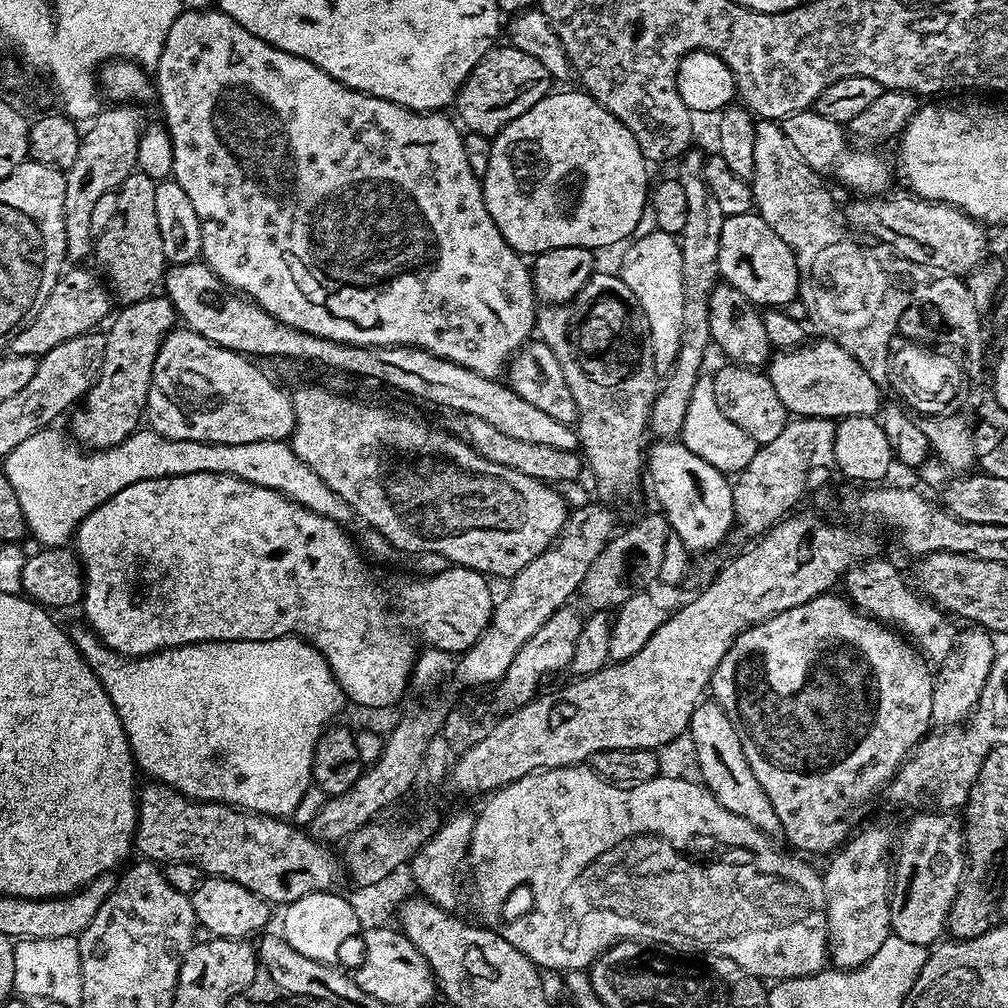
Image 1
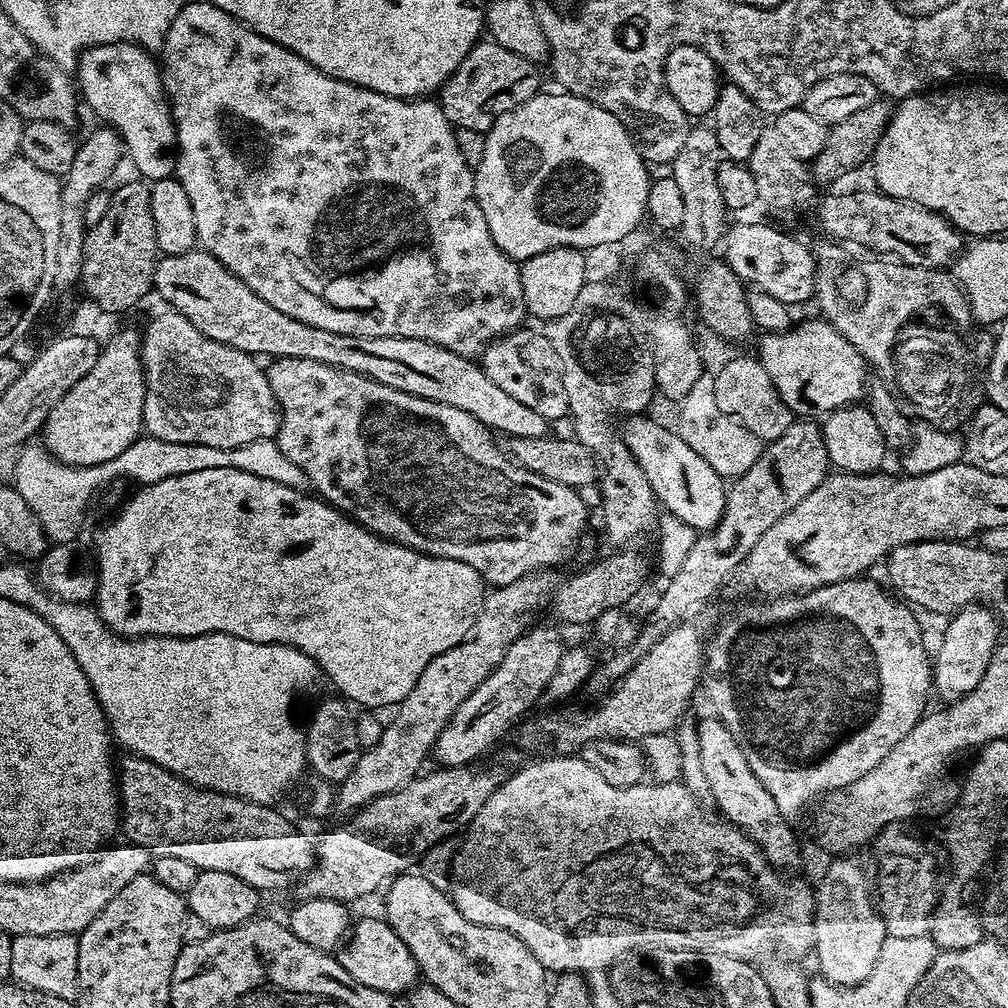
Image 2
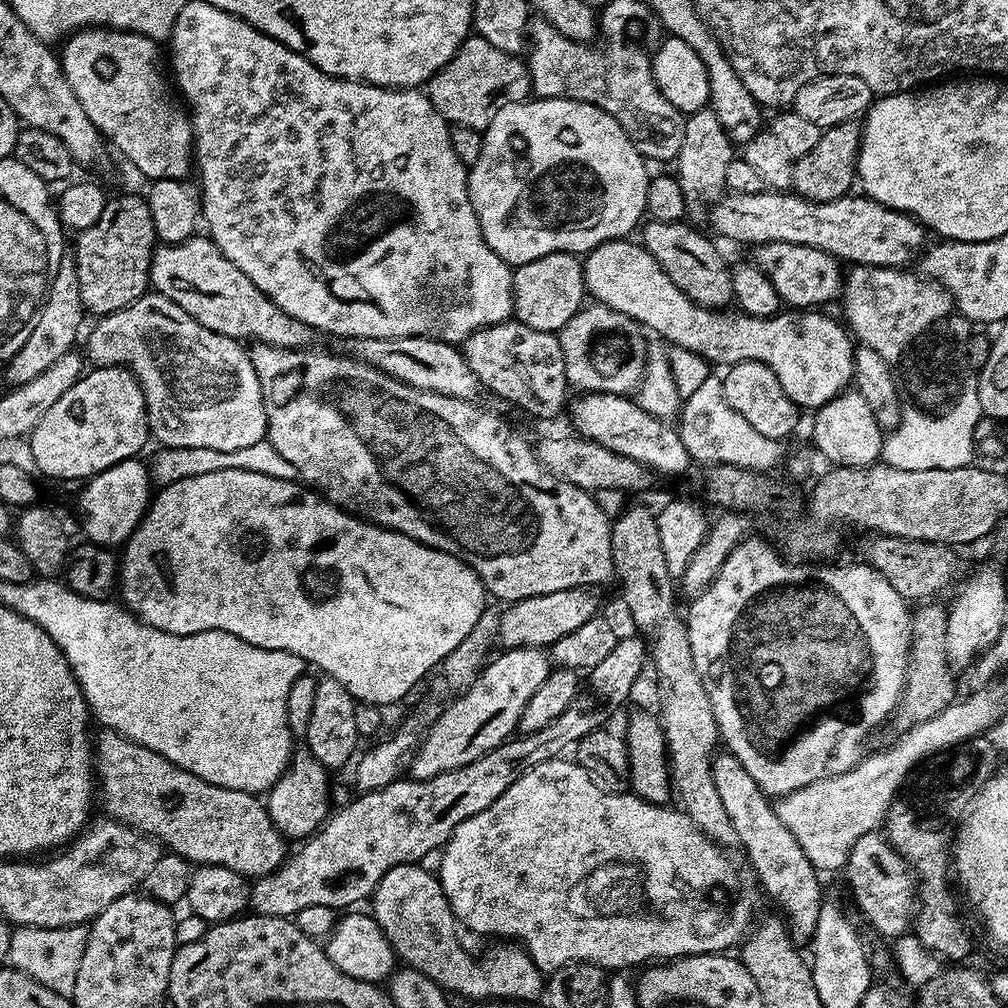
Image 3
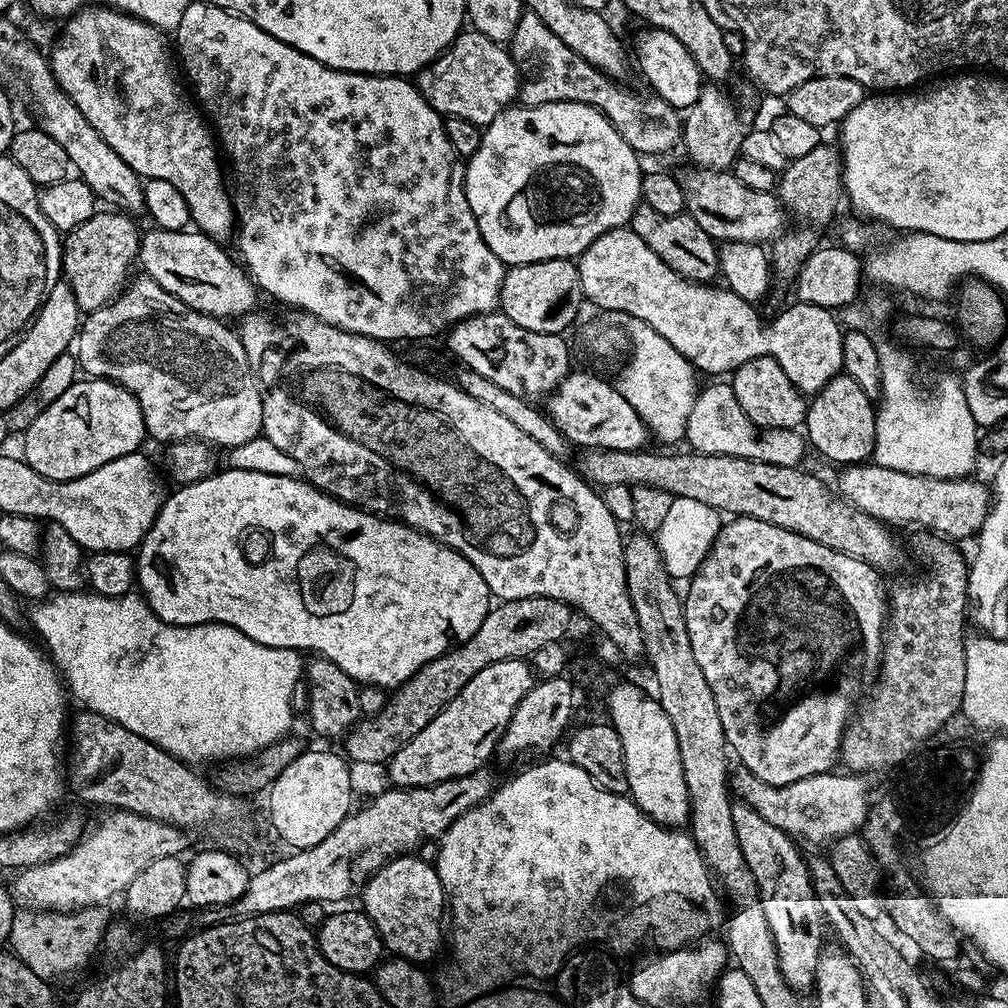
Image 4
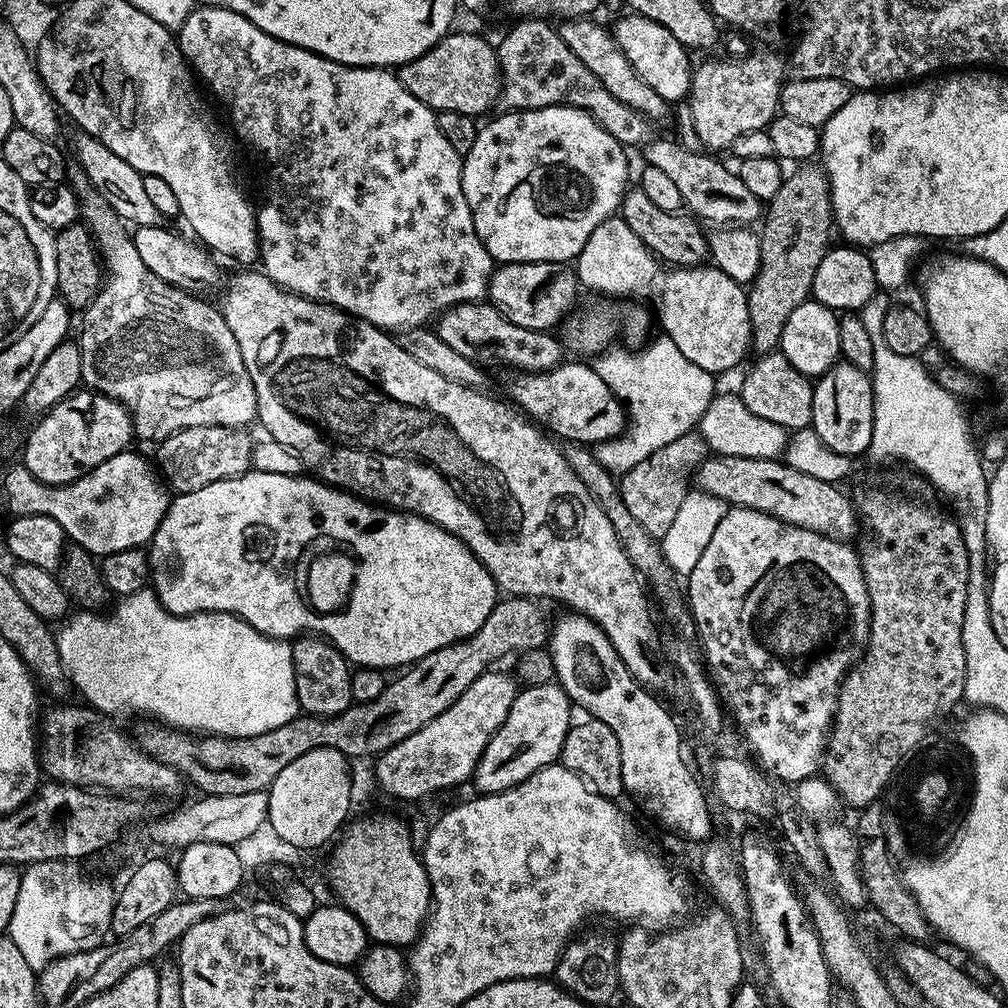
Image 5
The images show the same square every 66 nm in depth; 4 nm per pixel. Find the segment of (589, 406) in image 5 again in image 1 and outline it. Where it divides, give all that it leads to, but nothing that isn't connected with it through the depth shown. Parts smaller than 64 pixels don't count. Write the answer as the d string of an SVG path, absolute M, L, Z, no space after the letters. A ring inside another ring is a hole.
M662 438L653 441L646 452L646 476L652 479L652 492L656 495L659 511L668 519L669 529L682 541L689 553L708 552L716 548L734 528L735 512L732 505L733 481L714 466L690 452L681 441Z

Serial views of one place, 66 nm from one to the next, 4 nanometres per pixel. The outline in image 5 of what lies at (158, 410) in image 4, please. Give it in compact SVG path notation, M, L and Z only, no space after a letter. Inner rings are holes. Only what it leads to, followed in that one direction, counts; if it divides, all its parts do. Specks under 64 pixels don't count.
M79 166L73 167L73 172L71 169L70 183L80 198L80 220L88 225L88 231L96 241L103 272L100 293L82 312L84 325L78 337L81 381L91 391L123 404L132 414L132 427L139 439L141 436L144 440L159 442L190 426L243 429L248 426L244 424L251 420L253 423L257 419L254 382L246 370L246 362L242 362L242 350L238 350L238 342L234 342L234 334L230 334L230 326L226 326L219 307L215 303L207 304L204 301L207 299L184 292L146 270L146 262L138 255L125 221L106 198L96 193L96 188Z

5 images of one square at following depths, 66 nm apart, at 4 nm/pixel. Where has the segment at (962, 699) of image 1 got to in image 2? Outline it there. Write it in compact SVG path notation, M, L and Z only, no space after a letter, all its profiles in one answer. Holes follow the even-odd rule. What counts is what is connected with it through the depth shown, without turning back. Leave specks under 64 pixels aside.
M983 605L966 607L949 620L952 621L940 640L940 649L934 652L934 659L931 661L932 686L935 695L940 695L944 702L961 700L966 694L970 694L970 690L974 690L974 686L978 686L978 682L982 682L982 674L986 674L986 666L991 662L1001 639L997 617L985 610Z

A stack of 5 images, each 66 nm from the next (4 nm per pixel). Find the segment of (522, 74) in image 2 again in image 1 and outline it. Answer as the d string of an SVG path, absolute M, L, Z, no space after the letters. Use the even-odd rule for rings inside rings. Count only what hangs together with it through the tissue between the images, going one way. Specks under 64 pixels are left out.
M493 46L478 66L470 70L454 101L454 109L460 115L459 123L464 123L467 131L489 138L497 136L507 124L514 122L514 118L526 114L530 106L542 102L554 88L552 76L538 58L530 58L530 54L522 54L522 50L511 46L500 47Z

